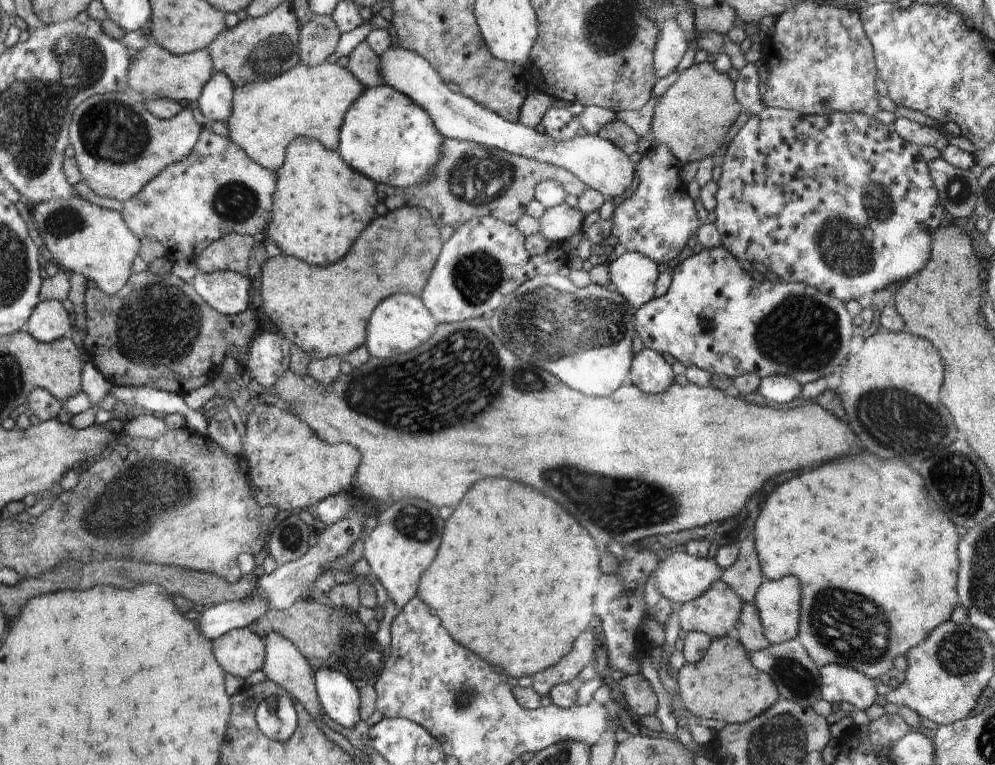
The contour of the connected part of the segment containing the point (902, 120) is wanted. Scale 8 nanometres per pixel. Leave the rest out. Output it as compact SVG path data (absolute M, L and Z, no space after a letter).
M896 117L894 129L906 142L919 147L934 146L936 150L942 152L949 144L949 136L942 130L921 125L905 117Z

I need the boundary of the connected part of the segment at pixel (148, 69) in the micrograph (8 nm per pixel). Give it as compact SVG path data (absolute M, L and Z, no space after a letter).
M150 41L146 48L134 53L129 70L129 92L144 101L174 99L183 105L194 106L213 73L212 57L206 49L188 55L175 55Z

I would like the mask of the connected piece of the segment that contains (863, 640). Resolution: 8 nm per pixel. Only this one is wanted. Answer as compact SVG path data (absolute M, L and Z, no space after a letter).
M864 450L854 456L836 458L828 464L822 464L810 472L800 474L798 478L784 482L768 496L766 506L755 517L752 536L755 540L761 571L766 580L775 581L788 575L795 576L799 580L802 598L799 633L796 639L805 648L813 662L819 666L836 663L853 668L879 683L880 676L893 667L892 660L896 656L905 655L913 646L925 641L934 628L951 620L950 615L960 605L956 588L959 569L956 550L958 550L960 536L956 532L956 526L946 518L944 512L938 510L936 502L926 492L920 474L914 472L908 464L902 464L902 460L880 460L878 456L872 456Z

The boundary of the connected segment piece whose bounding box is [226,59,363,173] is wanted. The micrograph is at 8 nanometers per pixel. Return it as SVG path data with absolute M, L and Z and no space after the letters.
M332 59L321 62L315 67L297 64L284 75L244 83L233 92L233 112L226 122L229 130L228 137L234 144L245 149L254 161L273 173L278 172L278 168L284 164L284 154L288 147L286 144L289 145L298 136L312 136L316 140L322 140L322 145L327 149L337 151L338 138L340 138L338 130L344 115L354 100L363 93L363 86L360 86L360 83L361 81L353 73L338 66L338 63Z

